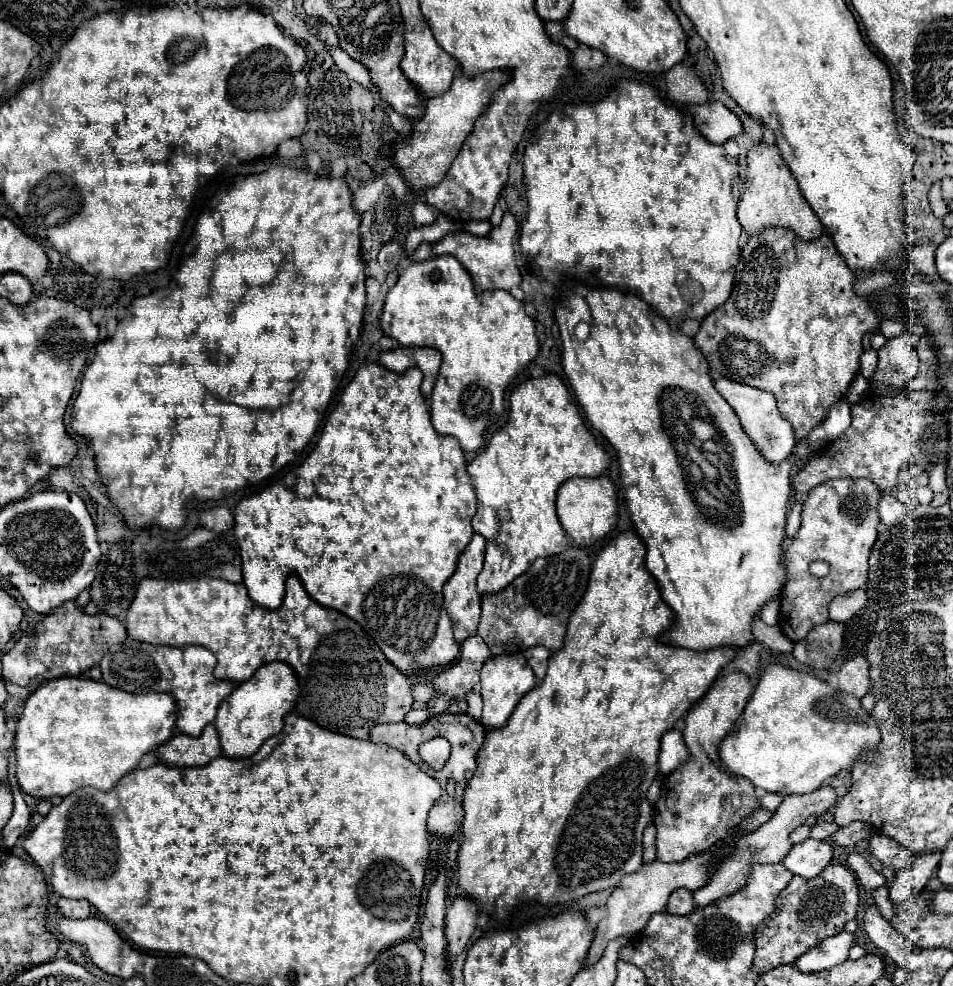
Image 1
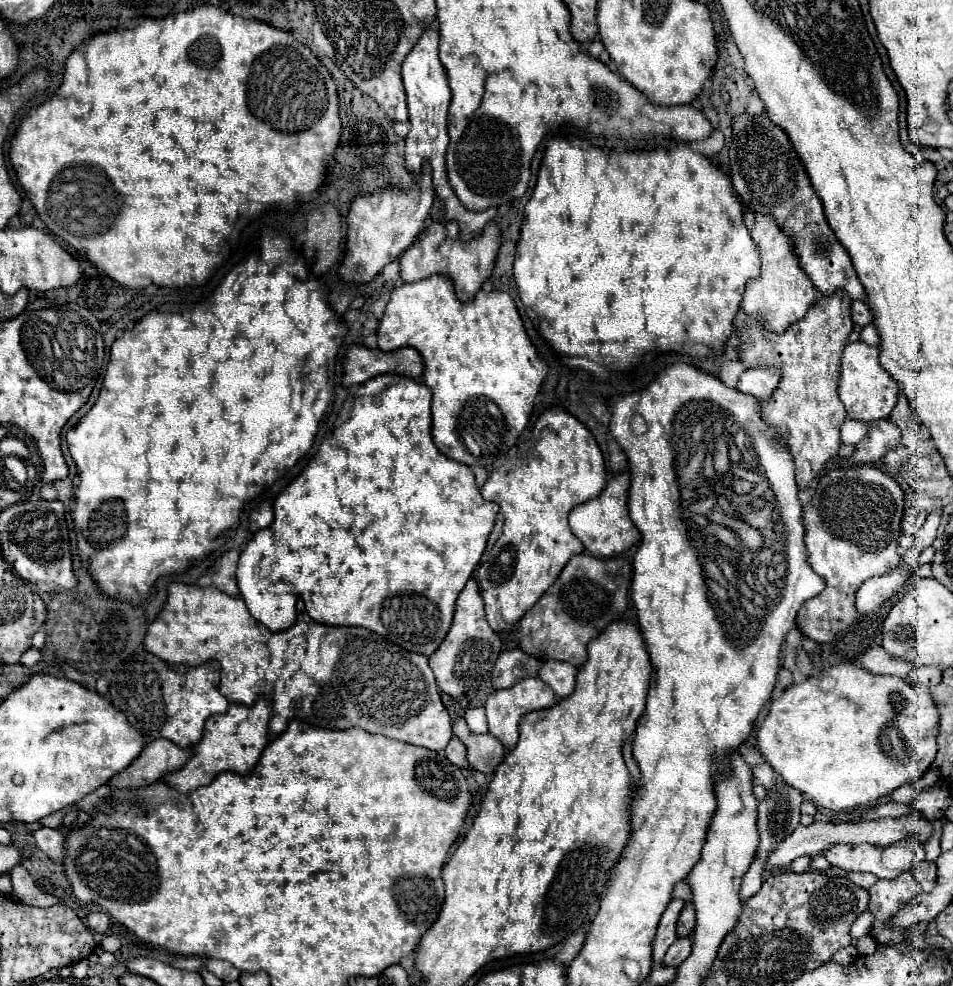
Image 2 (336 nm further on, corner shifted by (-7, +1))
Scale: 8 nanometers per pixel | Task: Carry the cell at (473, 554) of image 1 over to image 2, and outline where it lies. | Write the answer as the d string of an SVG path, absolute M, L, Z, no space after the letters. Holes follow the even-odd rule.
M470 578L456 600L454 620L448 630L448 636L444 638L436 654L430 656L430 668L434 670L440 690L450 694L452 698L476 692L484 682L484 678L490 674L500 652L502 652L502 640L486 622L484 600L482 600L478 582Z

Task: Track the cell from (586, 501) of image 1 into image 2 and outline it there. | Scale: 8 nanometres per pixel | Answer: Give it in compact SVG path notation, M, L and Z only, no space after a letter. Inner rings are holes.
M624 470L606 484L606 488L600 492L600 496L592 498L584 504L578 504L576 508L570 510L570 516L568 516L570 518L570 528L582 540L588 554L598 556L598 558L610 558L610 556L622 554L634 542L640 540L640 532L632 524L632 520L628 516L628 508L626 508L628 484L630 484L630 476Z

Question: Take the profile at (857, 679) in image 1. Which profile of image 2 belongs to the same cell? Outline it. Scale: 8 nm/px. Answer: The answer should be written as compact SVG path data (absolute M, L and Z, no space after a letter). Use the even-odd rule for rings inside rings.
M882 646L870 648L862 660L860 666L864 670L868 670L870 674L880 674L880 676L898 676L898 678L906 678L912 670L910 662L904 662L900 658L892 658L888 652L884 652Z

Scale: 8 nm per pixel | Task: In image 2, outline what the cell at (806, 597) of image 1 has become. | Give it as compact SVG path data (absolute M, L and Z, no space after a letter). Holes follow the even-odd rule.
M874 466L836 468L818 480L812 500L804 506L804 522L806 522L804 542L808 546L810 566L814 568L816 574L820 574L826 580L826 588L816 598L804 602L804 606L798 612L796 626L804 636L808 636L814 642L832 642L838 632L846 630L850 624L858 620L860 614L854 608L854 594L860 588L860 584L868 578L890 574L900 564L896 546L904 508L906 504L900 486L888 474L884 474Z

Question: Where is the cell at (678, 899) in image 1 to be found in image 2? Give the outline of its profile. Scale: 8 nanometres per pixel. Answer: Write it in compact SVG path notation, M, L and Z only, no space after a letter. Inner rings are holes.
M686 902L682 912L680 912L680 918L678 918L678 936L684 936L684 934L692 934L696 926L696 910L694 910L694 904L692 902Z

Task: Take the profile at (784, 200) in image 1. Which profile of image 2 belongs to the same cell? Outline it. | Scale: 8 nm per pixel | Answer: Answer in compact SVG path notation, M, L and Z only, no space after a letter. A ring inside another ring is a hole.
M772 216L754 218L752 238L758 242L762 266L760 266L760 276L750 278L746 284L742 310L750 318L764 324L764 328L782 332L792 322L804 318L808 306L812 302L816 302L816 298L820 294L812 286L812 280L808 278L808 274L804 274L802 266L800 266L800 260L798 260L796 248L794 248L794 238L790 234L786 234Z

